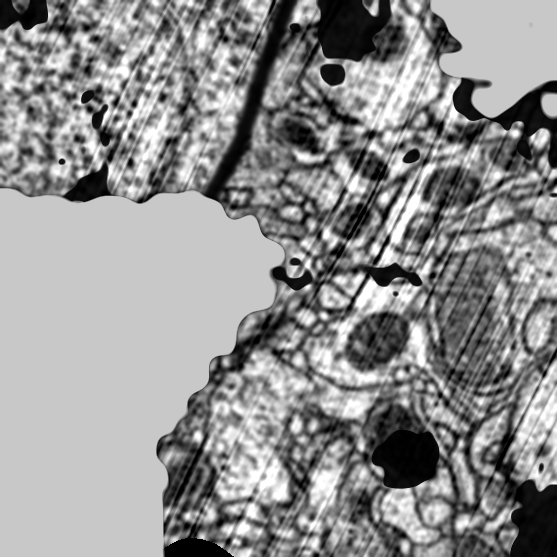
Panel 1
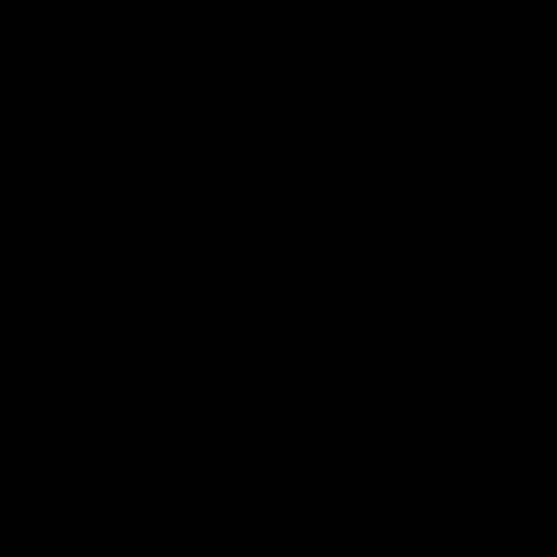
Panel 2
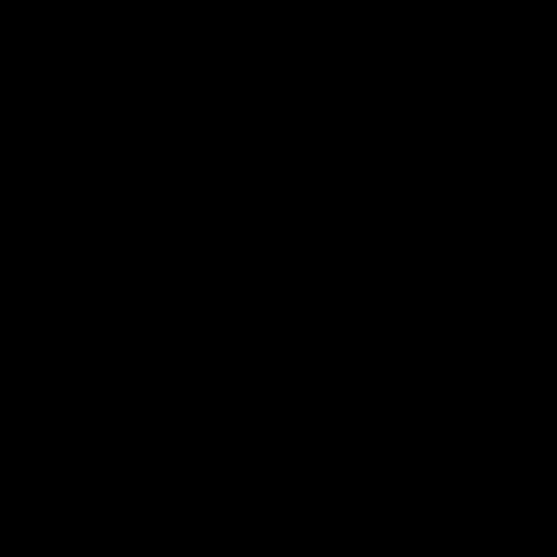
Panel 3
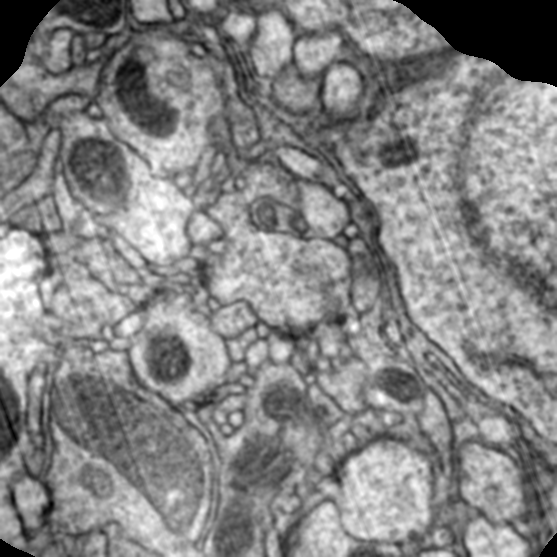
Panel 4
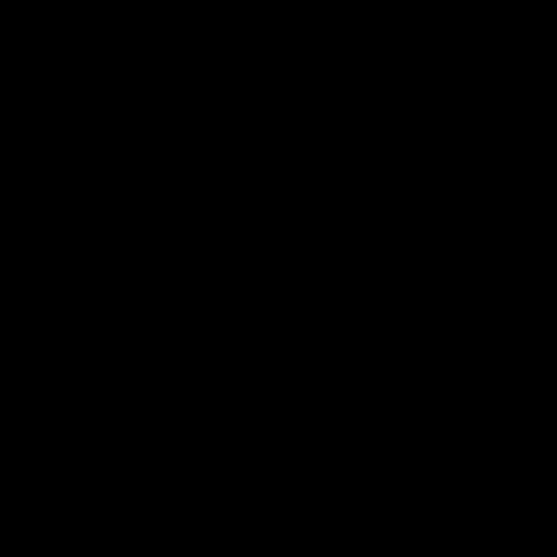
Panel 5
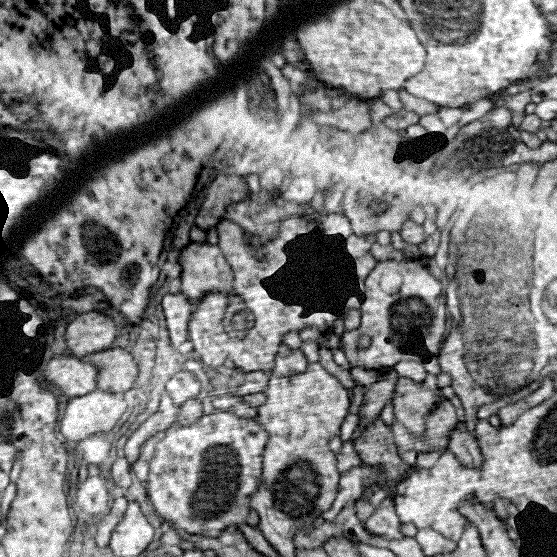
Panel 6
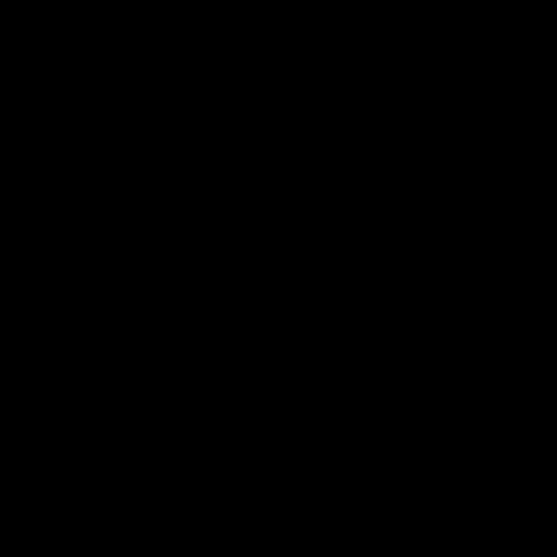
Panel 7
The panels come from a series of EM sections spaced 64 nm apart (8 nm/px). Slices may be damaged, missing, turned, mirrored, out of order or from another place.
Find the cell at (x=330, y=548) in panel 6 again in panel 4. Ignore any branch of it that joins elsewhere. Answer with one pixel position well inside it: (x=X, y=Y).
(x=16, y=168)

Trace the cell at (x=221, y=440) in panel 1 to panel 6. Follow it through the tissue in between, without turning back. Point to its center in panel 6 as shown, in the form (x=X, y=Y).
(x=300, y=475)

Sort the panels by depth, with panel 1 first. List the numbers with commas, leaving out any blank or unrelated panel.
1, 6, 4

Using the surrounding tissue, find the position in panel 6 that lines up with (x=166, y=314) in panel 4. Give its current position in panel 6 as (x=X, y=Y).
(x=378, y=344)

